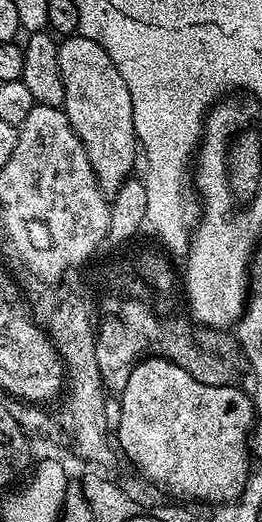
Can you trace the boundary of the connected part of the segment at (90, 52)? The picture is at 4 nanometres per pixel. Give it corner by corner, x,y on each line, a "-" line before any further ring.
66,37
57,47
57,55
59,72
63,76
65,115
87,152
87,160
91,160
97,182
106,195
112,196
131,177
133,165
139,162
131,92
127,92
127,84
123,76
119,76
119,68
111,64
111,56
107,56
95,40

